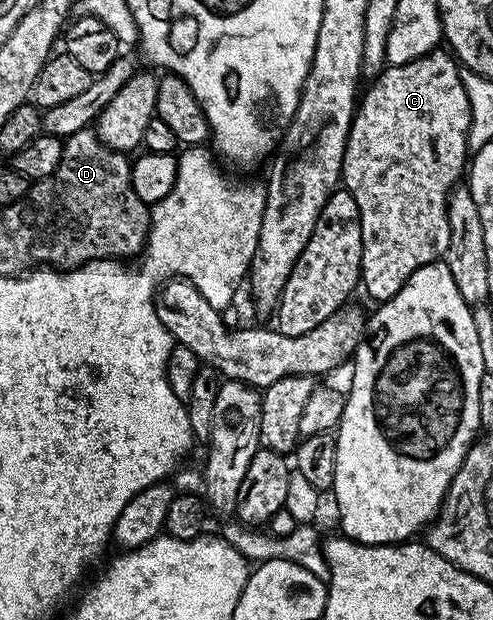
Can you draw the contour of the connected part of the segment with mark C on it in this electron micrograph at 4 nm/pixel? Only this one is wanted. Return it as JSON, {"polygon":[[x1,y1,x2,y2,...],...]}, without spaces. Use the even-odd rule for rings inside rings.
{"polygon":[[434,51,422,57,416,57,411,63,389,65,382,68,381,72,368,82,369,90,366,93,364,90,360,94,353,114,353,122,349,128,349,138,345,144,343,167,341,168,341,181,344,188,348,189,349,194,355,199,355,207,359,211,359,223,361,224,361,279,359,285,362,290,365,288,366,295,374,297,374,302,377,303,390,301,405,286,407,279,411,279,411,275,415,271,419,271,419,267,434,264,444,254,449,242,449,224,447,223,445,206,451,190,460,182,457,180,460,177,462,180,463,170,467,165,465,153,470,152,467,135,469,134,471,109,467,93,461,83,462,72,459,70,458,62,448,52,445,52,446,54,441,52]]}

